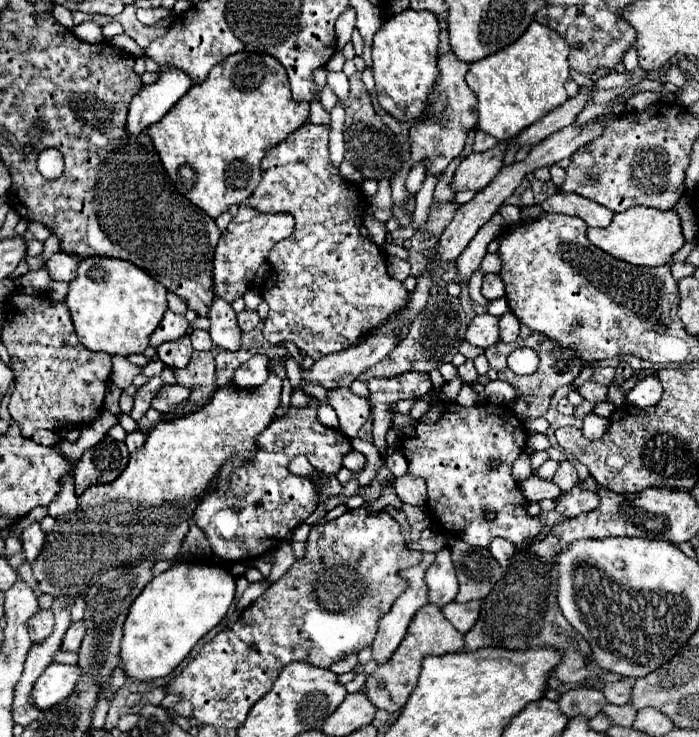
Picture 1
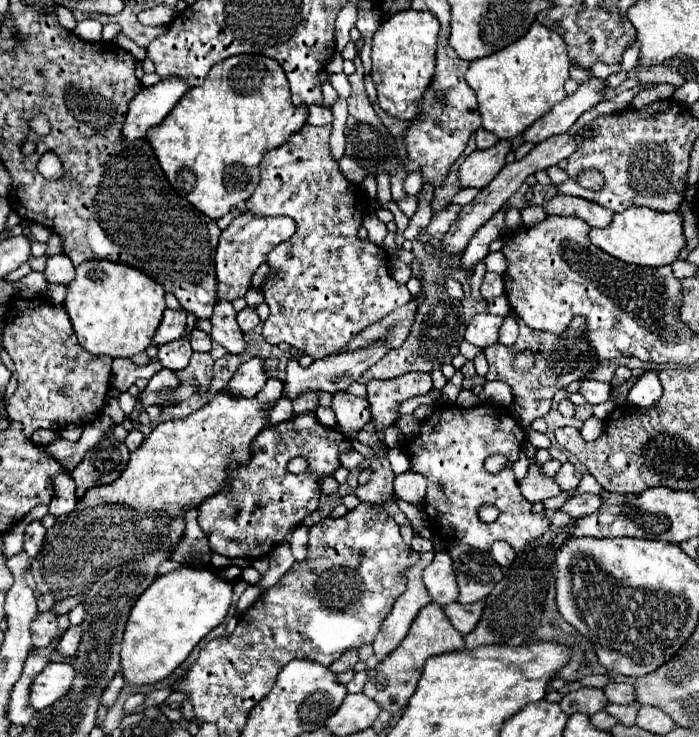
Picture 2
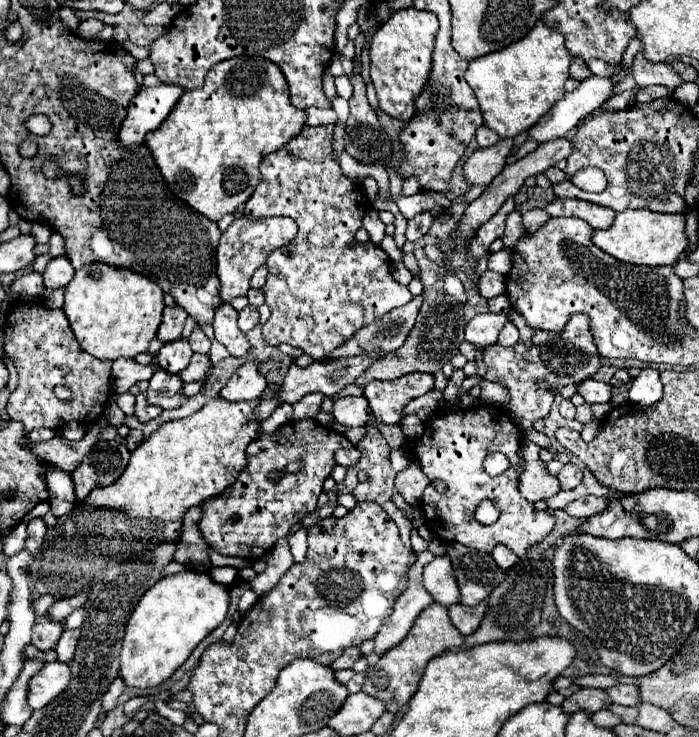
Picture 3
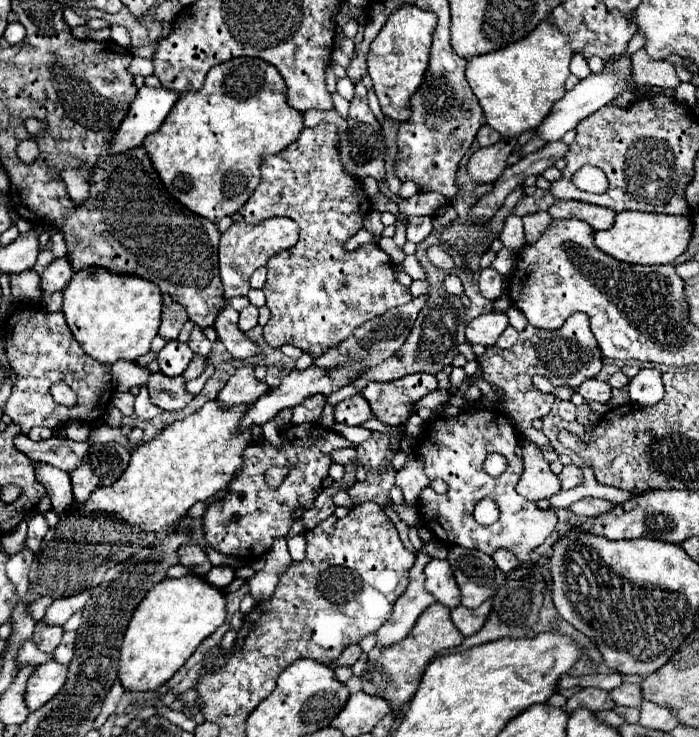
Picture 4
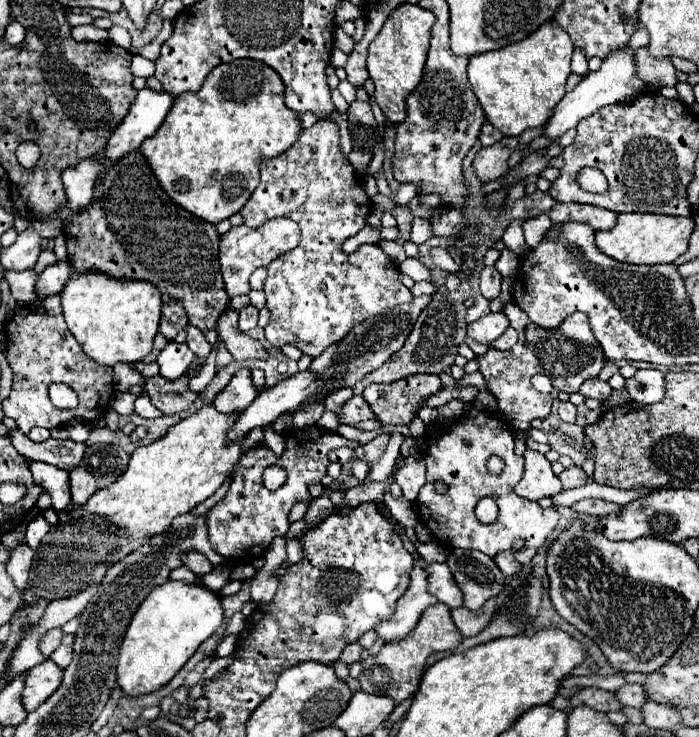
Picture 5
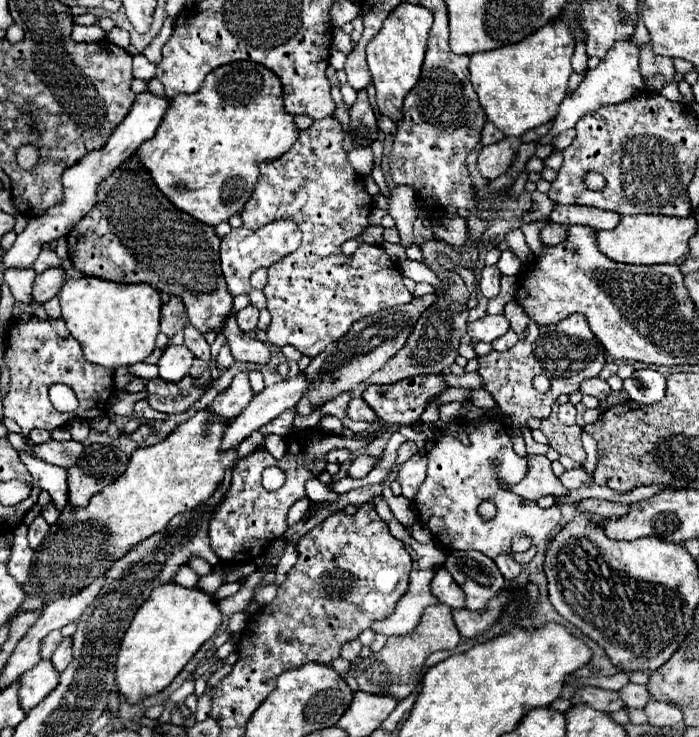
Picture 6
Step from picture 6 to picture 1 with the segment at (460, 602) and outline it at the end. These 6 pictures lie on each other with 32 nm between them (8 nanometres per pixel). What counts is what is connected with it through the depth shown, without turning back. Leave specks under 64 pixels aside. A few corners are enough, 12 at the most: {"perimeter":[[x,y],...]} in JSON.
{"perimeter":[[448,546],[426,572],[428,602],[454,600],[458,580]]}

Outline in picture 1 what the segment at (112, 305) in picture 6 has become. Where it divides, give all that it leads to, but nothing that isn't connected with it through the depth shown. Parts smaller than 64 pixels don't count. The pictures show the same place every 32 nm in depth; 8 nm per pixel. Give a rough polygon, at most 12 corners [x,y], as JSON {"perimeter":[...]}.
{"perimeter":[[88,256],[66,304],[86,348],[148,348],[164,284],[132,262]]}

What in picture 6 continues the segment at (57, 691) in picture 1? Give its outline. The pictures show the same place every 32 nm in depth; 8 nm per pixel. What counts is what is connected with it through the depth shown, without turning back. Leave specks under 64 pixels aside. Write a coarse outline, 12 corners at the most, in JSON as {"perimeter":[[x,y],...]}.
{"perimeter":[[42,660],[20,678],[20,706],[30,712],[60,682]]}

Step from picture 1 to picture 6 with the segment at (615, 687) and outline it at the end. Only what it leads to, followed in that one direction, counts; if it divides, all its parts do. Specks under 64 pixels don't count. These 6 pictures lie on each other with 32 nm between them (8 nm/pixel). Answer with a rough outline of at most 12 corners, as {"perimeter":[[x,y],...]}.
{"perimeter":[[626,684],[618,694],[624,706],[644,708],[646,686]]}

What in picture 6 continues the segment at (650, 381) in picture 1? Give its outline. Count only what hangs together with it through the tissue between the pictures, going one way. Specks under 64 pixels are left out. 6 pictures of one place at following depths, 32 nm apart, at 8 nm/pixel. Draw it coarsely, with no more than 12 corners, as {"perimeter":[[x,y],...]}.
{"perimeter":[[636,370],[624,390],[638,404],[664,398],[666,378]]}

